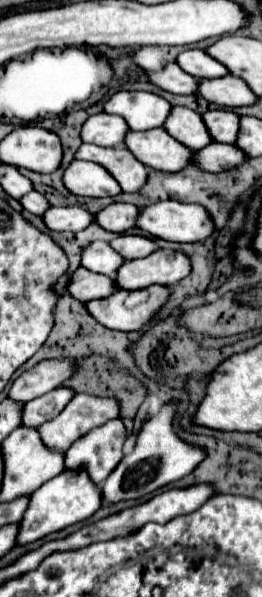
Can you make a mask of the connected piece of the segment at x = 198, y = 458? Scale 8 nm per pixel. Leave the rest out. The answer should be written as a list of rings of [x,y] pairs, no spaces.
[[[168,400],[166,404],[162,404],[162,408],[154,416],[150,416],[142,424],[134,450],[122,458],[118,468],[114,468],[114,472],[102,484],[102,496],[104,496],[106,504],[142,498],[144,494],[150,494],[170,482],[180,480],[186,474],[190,474],[208,456],[202,446],[188,444],[174,432],[176,410],[178,410],[178,400]]]

